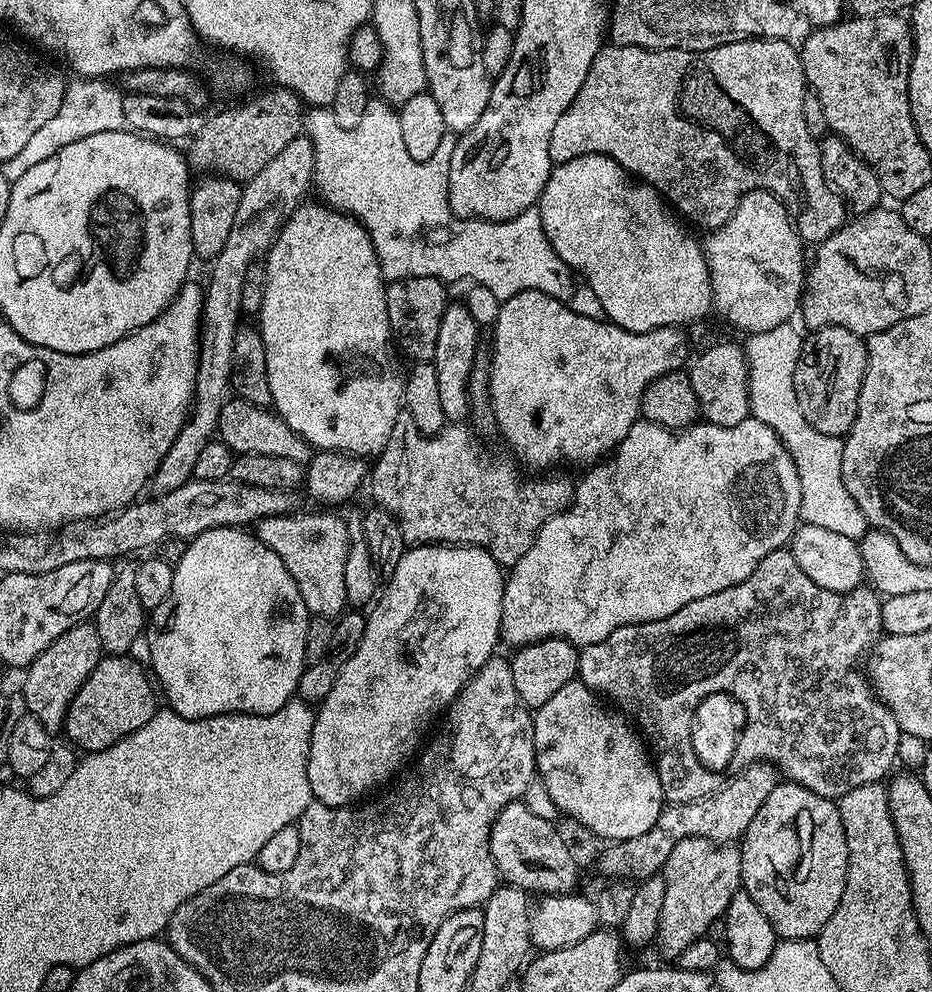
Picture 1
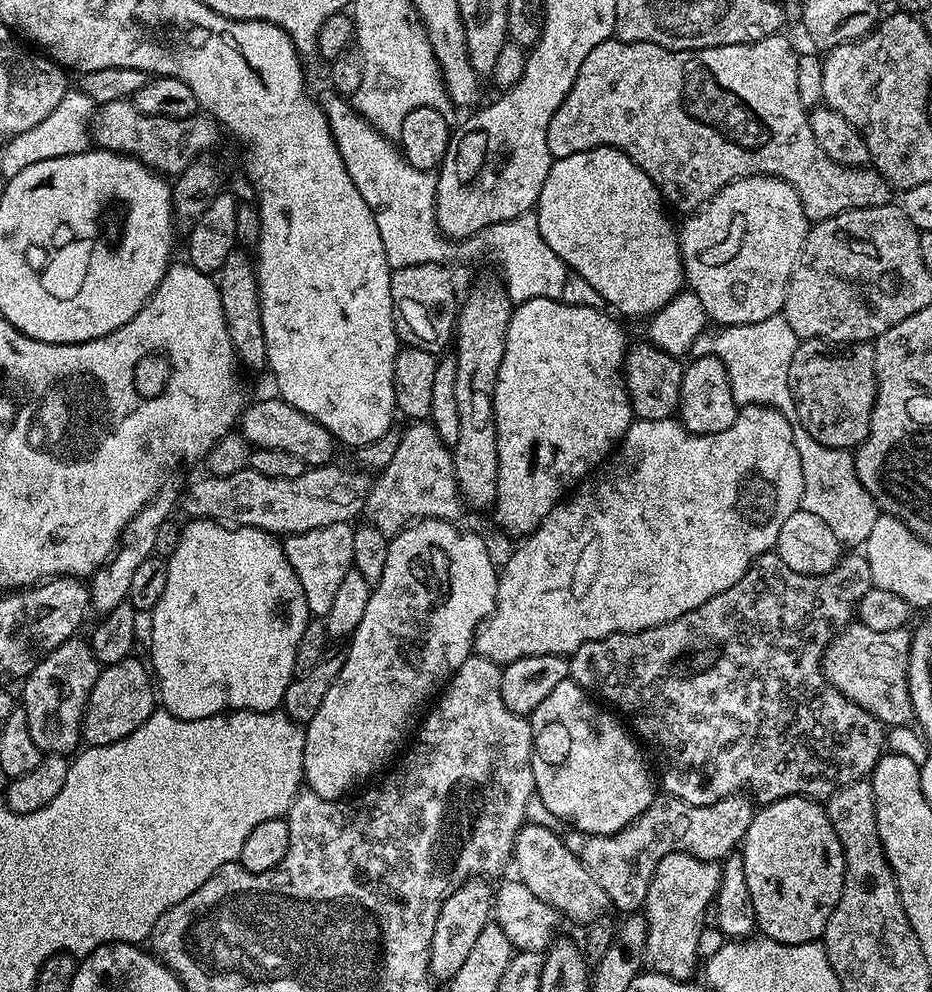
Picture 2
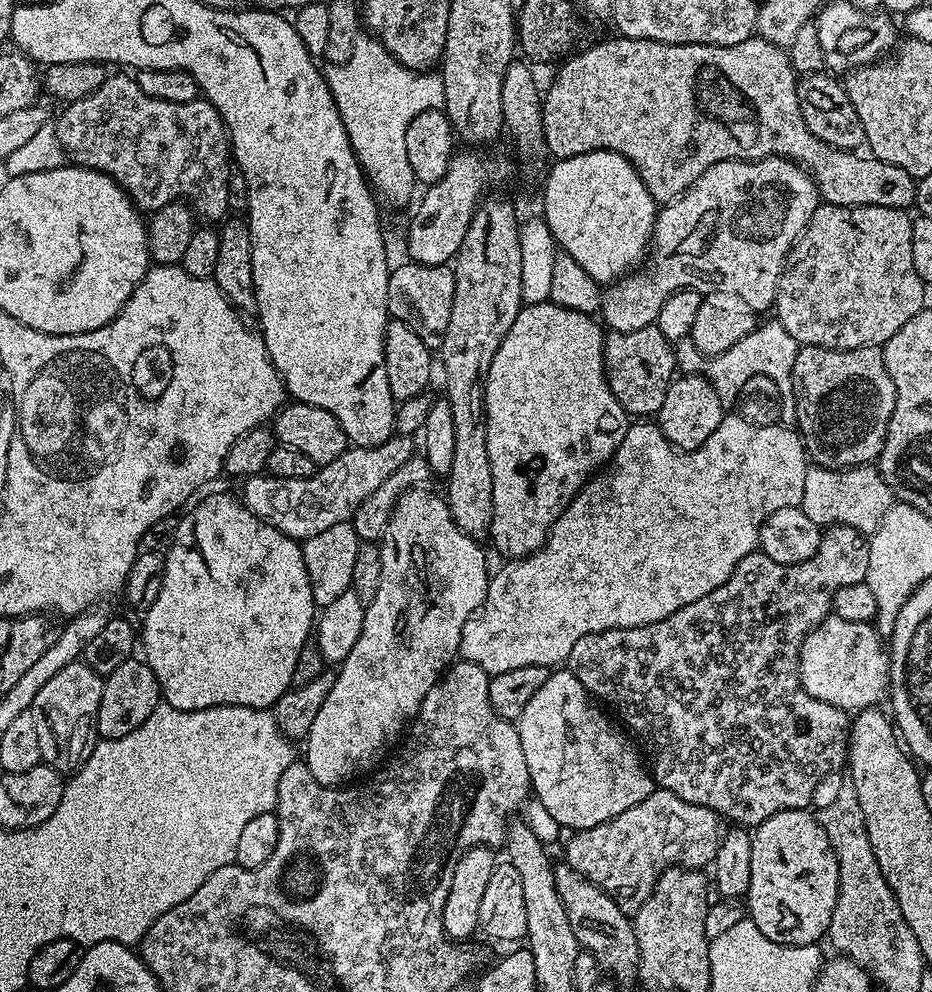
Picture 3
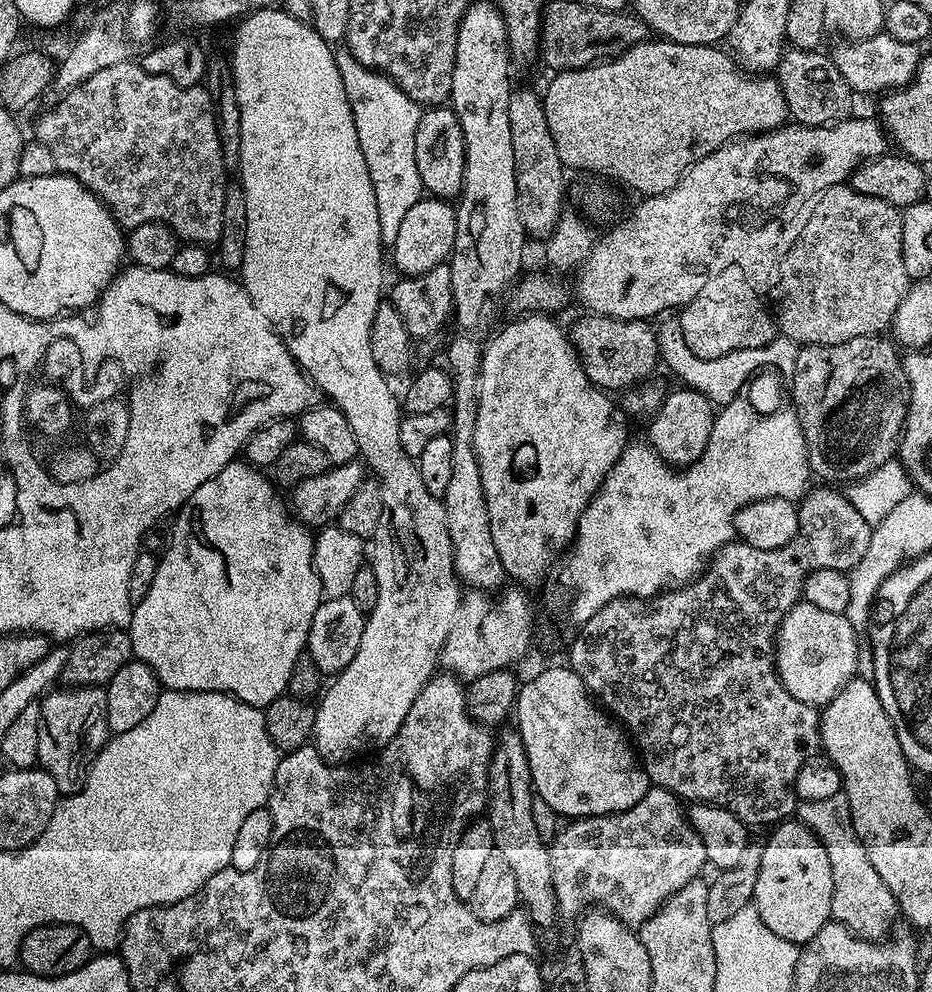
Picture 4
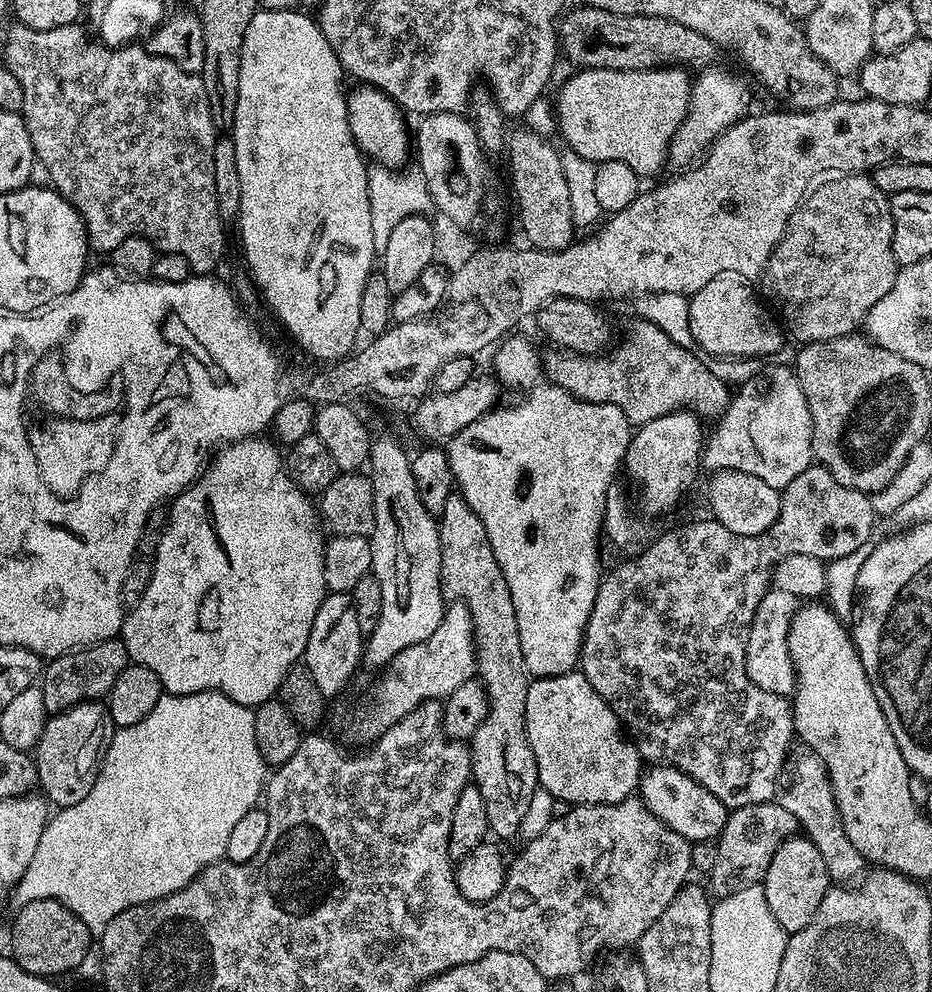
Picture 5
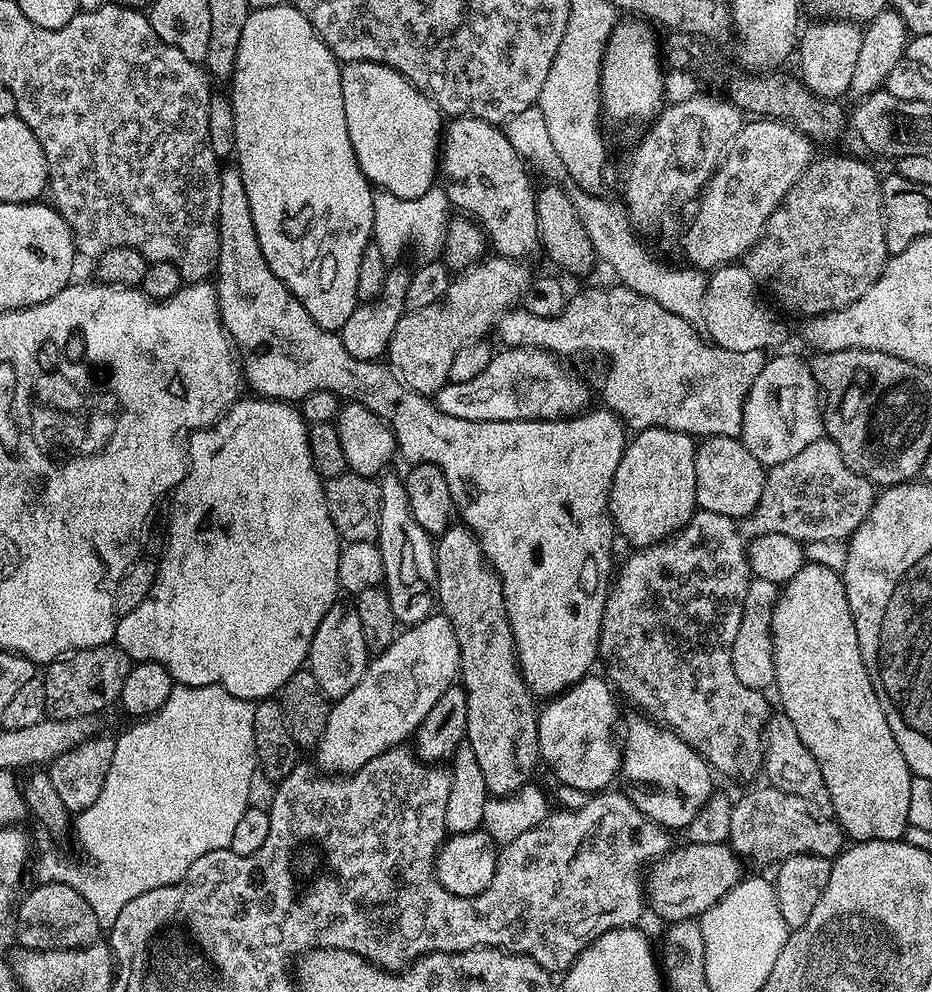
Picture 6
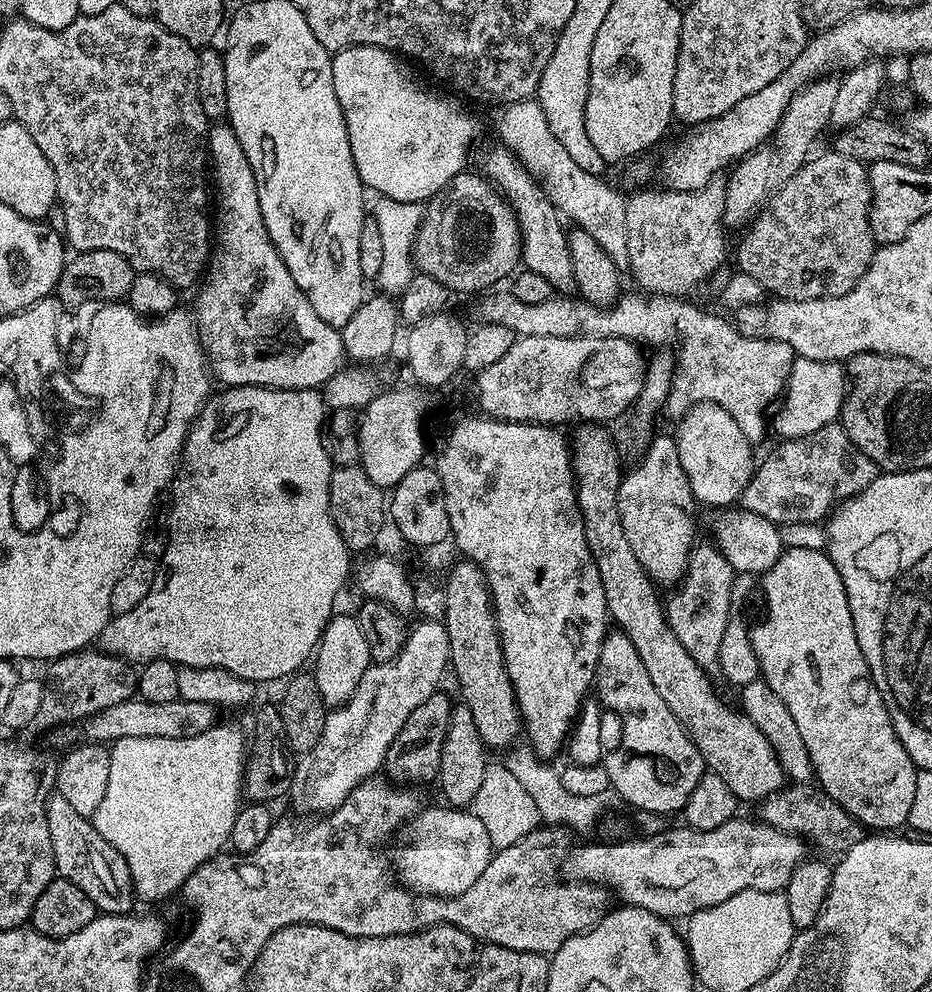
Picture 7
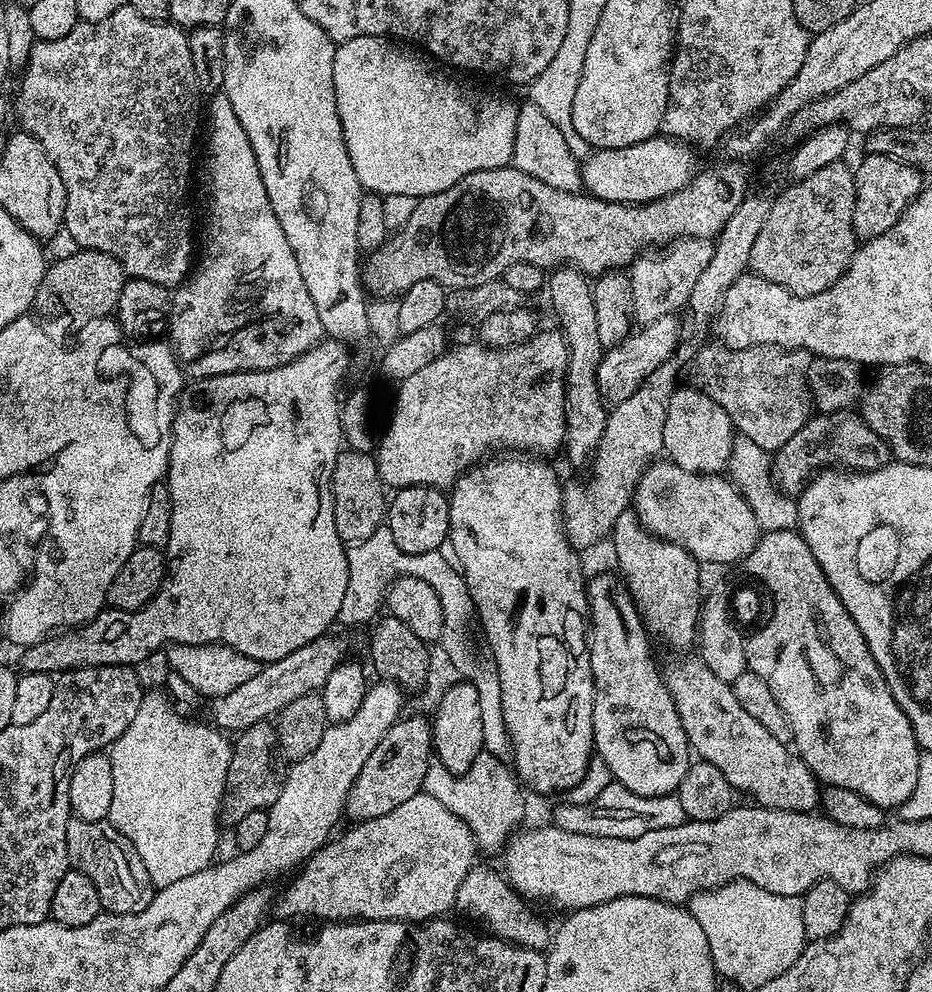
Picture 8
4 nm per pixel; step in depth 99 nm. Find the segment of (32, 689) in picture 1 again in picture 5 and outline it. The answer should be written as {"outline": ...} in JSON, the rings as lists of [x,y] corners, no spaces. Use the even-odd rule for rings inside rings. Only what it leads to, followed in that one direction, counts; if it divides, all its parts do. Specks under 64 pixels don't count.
{"outline":[[[83,700],[65,712],[49,715],[42,738],[34,749],[38,788],[49,805],[57,809],[74,806],[74,802],[82,802],[82,798],[90,794],[90,786],[94,786],[98,778],[116,729],[107,703],[100,700]]]}

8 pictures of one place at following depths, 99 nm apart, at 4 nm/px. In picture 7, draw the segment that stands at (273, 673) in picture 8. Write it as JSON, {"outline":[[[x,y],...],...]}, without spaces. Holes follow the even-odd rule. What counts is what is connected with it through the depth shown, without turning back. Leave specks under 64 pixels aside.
{"outline":[[[133,698],[126,702],[118,702],[118,706],[108,706],[98,714],[89,716],[83,721],[83,739],[88,742],[107,745],[122,738],[182,738],[183,736],[197,736],[217,724],[216,706],[207,699],[171,700],[170,702],[146,702]]]}

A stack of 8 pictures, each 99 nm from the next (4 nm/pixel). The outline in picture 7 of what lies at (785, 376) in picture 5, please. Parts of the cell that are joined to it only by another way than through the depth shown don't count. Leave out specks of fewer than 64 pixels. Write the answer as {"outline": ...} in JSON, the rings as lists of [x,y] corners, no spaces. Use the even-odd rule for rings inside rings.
{"outline":[[[801,356],[792,364],[792,373],[782,393],[774,420],[774,432],[784,440],[797,440],[800,436],[814,434],[822,426],[837,423],[840,408],[846,395],[846,368],[835,360],[811,360]]]}

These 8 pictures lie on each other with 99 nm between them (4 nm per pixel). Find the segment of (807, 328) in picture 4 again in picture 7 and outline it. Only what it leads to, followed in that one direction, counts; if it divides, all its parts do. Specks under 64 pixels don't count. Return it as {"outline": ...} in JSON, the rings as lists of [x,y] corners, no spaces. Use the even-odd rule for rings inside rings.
{"outline":[[[827,150],[809,158],[798,174],[779,187],[780,193],[771,197],[772,205],[770,200],[751,221],[752,229],[736,250],[736,268],[754,278],[765,293],[773,292],[773,297],[782,300],[846,294],[866,274],[878,247],[868,217],[872,191],[867,167]]]}

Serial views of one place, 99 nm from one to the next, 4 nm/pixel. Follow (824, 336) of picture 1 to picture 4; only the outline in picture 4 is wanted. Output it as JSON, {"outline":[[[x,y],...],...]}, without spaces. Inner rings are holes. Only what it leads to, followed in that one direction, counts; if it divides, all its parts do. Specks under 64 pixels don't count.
{"outline":[[[883,335],[863,336],[862,338],[850,338],[850,342],[805,344],[800,348],[798,362],[794,366],[794,374],[792,375],[792,405],[796,408],[796,417],[800,419],[802,434],[806,438],[808,466],[813,477],[821,476],[824,480],[844,480],[843,482],[861,480],[866,474],[878,470],[878,466],[882,466],[887,460],[893,459],[897,455],[900,434],[904,431],[904,423],[908,413],[910,386],[906,378],[906,370],[904,369],[901,353],[896,353],[897,345],[891,339],[888,339],[889,341],[884,339],[888,338]]]}

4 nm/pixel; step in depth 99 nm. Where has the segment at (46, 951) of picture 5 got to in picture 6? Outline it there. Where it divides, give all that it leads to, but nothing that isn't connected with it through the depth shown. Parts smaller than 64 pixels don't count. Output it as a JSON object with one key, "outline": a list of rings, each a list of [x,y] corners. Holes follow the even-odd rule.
{"outline":[[[37,883],[35,887],[28,893],[25,891],[14,908],[17,940],[15,943],[19,947],[35,952],[70,950],[85,948],[101,939],[102,929],[90,902],[86,902],[86,898],[82,898],[82,894],[74,890],[74,886]]]}

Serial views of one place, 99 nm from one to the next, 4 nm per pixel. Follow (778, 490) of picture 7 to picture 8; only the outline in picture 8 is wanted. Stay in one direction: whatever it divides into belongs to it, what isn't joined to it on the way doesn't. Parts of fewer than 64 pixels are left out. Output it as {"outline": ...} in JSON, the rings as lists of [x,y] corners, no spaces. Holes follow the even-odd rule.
{"outline":[[[845,410],[842,412],[830,412],[827,414],[813,415],[772,456],[772,479],[781,492],[799,494],[804,491],[804,485],[812,479],[814,470],[823,469],[825,466],[835,466],[840,470],[854,472],[869,472],[878,470],[882,466],[893,463],[892,451],[886,446],[886,442],[862,417],[859,411]]]}

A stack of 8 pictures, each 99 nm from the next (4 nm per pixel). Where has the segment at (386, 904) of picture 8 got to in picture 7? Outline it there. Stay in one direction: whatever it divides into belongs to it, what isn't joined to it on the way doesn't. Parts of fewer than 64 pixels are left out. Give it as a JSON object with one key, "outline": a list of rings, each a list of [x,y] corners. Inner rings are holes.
{"outline":[[[443,807],[417,811],[403,833],[405,844],[397,850],[396,860],[394,856],[403,887],[425,898],[462,895],[482,878],[494,855],[490,837],[475,811]]]}

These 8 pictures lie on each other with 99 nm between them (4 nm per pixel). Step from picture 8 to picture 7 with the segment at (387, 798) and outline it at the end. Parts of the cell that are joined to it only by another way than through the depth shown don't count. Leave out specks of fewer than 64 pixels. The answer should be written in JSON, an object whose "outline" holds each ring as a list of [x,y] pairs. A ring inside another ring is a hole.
{"outline":[[[437,690],[430,694],[430,698],[426,698],[426,702],[422,702],[422,706],[418,706],[418,710],[414,710],[414,714],[410,714],[410,718],[406,718],[406,726],[398,730],[384,759],[383,771],[393,781],[407,782],[409,785],[424,784],[427,780],[435,781],[439,777],[442,742],[446,742],[446,730],[450,726],[453,707],[454,701],[444,693],[444,690]]]}

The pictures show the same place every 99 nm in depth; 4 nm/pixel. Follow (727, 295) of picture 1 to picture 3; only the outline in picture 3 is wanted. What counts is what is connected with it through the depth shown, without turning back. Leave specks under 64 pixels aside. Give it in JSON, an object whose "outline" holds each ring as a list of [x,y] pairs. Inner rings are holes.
{"outline":[[[767,156],[764,160],[723,160],[710,166],[683,196],[657,211],[650,251],[642,267],[611,285],[611,331],[642,330],[642,326],[657,323],[668,297],[681,288],[716,294],[723,284],[728,284],[730,291],[740,292],[738,300],[745,308],[756,314],[762,314],[767,308],[769,311],[776,302],[786,257],[821,203],[820,191],[812,177],[792,160]]]}

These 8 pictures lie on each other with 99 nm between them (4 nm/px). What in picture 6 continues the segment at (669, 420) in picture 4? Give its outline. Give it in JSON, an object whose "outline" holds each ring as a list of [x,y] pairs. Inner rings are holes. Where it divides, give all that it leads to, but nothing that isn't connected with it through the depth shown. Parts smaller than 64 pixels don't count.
{"outline":[[[642,428],[636,436],[627,441],[618,470],[614,470],[614,482],[608,495],[608,515],[614,521],[614,528],[633,545],[633,549],[649,548],[652,544],[662,544],[665,540],[681,532],[698,510],[696,502],[696,461],[697,441],[687,432],[669,428]]]}

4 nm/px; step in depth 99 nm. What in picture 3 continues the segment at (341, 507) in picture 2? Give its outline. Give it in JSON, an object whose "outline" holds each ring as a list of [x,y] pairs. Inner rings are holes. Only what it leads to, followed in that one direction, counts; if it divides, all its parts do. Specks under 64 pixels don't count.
{"outline":[[[393,434],[385,444],[373,448],[350,446],[334,462],[317,467],[313,476],[303,476],[287,480],[277,476],[249,476],[243,481],[245,508],[270,526],[282,530],[282,534],[291,536],[297,542],[308,540],[314,534],[322,534],[329,526],[347,524],[352,515],[394,474],[407,460],[413,459],[413,437]]]}

